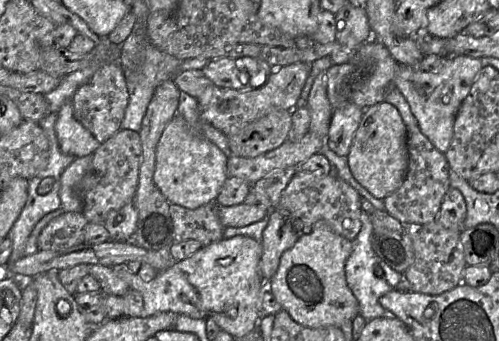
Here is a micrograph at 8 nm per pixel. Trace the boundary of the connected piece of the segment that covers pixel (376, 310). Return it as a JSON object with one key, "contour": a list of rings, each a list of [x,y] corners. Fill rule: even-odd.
{"contour":[[[364,211],[361,221],[363,225],[352,240],[353,249],[345,264],[347,284],[358,301],[360,314],[366,320],[394,316],[379,302],[381,296],[394,288],[384,277],[374,274],[374,266],[380,258],[373,249],[373,228],[368,214]]]}

